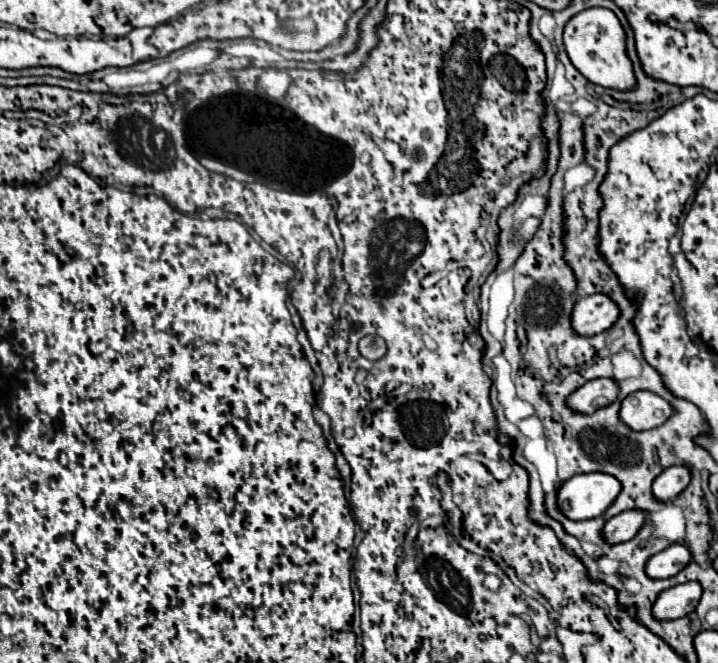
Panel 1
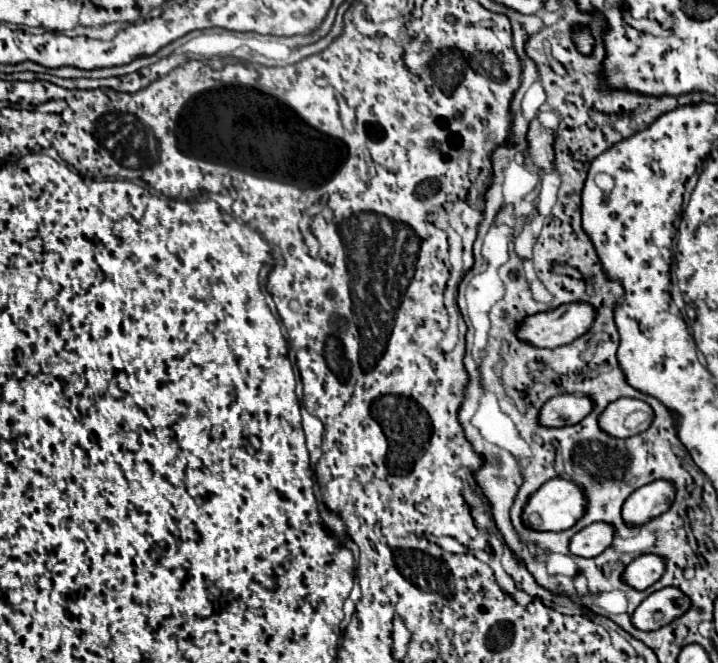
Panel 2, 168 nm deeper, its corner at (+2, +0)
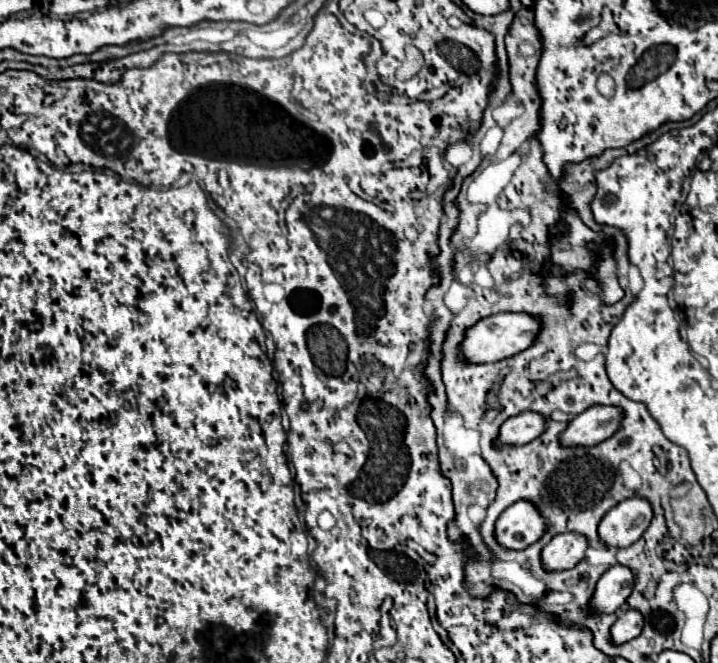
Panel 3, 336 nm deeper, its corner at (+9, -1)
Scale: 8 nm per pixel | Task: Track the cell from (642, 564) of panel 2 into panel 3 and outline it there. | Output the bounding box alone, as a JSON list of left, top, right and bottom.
[591,563,635,613]

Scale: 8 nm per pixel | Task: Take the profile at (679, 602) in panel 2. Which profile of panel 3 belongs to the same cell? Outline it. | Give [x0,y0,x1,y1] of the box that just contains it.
[611,609,643,643]

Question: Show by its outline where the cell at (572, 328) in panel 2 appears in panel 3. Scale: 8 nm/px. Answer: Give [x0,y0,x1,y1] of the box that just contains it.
[461,313,541,363]

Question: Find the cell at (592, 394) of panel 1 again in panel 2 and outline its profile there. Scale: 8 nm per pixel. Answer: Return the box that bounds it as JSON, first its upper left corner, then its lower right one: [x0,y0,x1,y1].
[538,394,592,428]

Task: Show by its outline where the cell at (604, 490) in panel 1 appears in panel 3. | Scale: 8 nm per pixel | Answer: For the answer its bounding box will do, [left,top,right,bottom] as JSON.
[495,499,547,549]

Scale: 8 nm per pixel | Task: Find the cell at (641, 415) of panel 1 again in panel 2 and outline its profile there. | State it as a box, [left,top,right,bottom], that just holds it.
[600,398,654,438]

